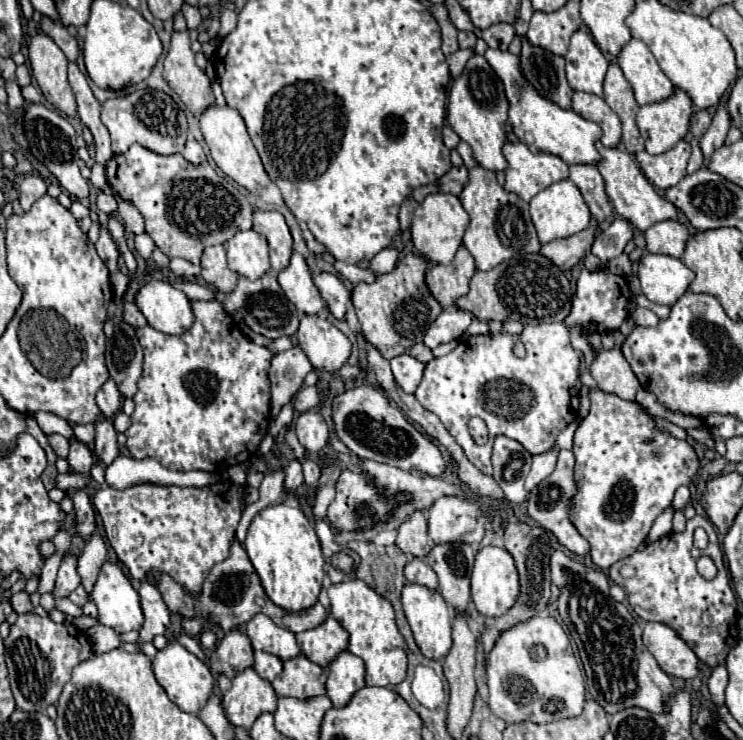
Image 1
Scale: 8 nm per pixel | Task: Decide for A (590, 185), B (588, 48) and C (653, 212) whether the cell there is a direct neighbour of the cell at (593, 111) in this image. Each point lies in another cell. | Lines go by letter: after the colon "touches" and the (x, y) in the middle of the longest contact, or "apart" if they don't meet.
A: apart
B: touches (589, 92)
C: touches (609, 146)

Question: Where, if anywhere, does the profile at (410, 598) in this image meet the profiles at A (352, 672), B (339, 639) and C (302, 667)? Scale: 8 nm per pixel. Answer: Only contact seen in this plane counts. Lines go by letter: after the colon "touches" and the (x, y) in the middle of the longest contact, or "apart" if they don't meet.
A: apart
B: apart
C: apart

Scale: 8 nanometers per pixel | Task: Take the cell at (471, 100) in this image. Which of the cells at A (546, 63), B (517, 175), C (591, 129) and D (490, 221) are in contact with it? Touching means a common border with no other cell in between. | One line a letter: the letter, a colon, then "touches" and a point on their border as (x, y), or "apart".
A: apart
B: touches (504, 156)
C: touches (504, 90)
D: touches (486, 168)

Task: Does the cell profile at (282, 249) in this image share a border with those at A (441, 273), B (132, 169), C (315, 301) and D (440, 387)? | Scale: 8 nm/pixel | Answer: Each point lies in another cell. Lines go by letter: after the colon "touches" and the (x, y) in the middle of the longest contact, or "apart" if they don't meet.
A: apart
B: touches (252, 218)
C: touches (288, 264)
D: apart

